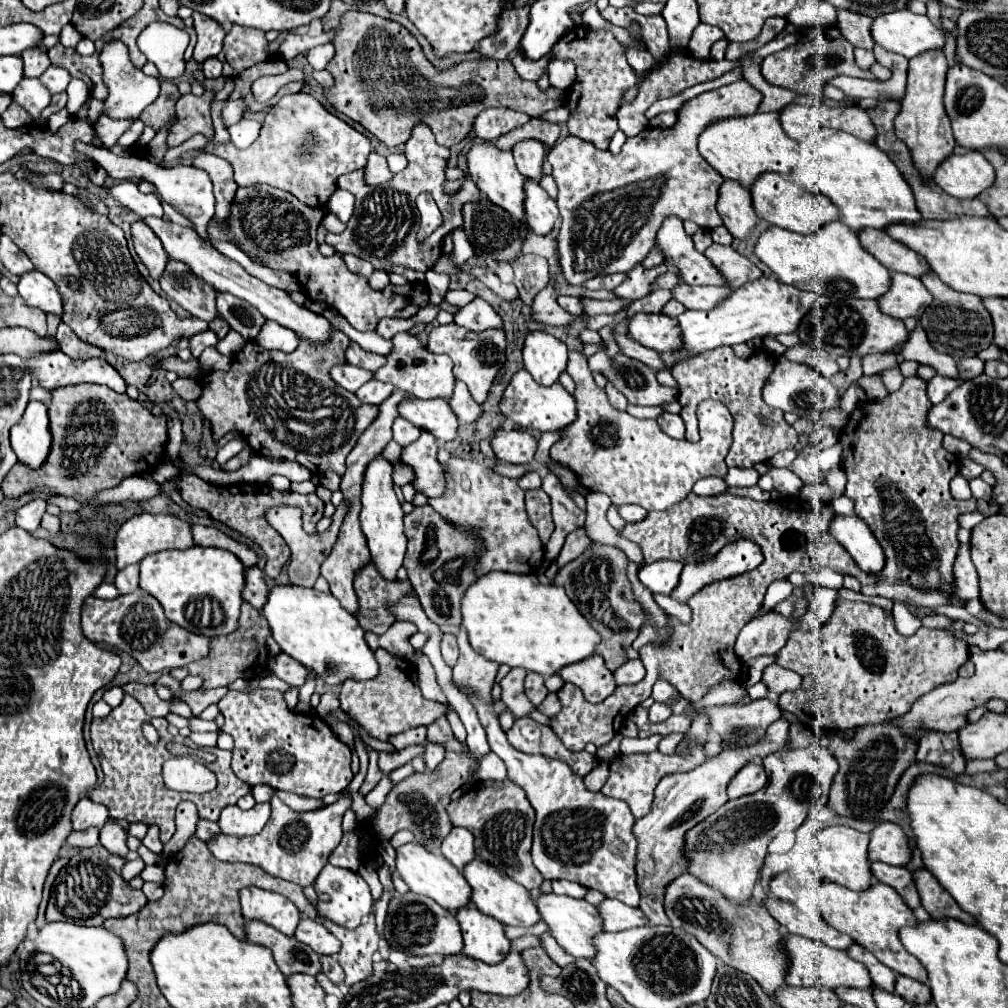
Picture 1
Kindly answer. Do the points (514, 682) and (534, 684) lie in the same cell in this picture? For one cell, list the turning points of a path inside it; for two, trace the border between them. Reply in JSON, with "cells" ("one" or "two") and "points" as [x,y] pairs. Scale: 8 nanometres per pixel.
{"cells":"two","points":[[527,672],[524,683],[525,694],[526,697],[528,697],[529,702],[532,703],[532,705],[534,705],[536,709]]}

